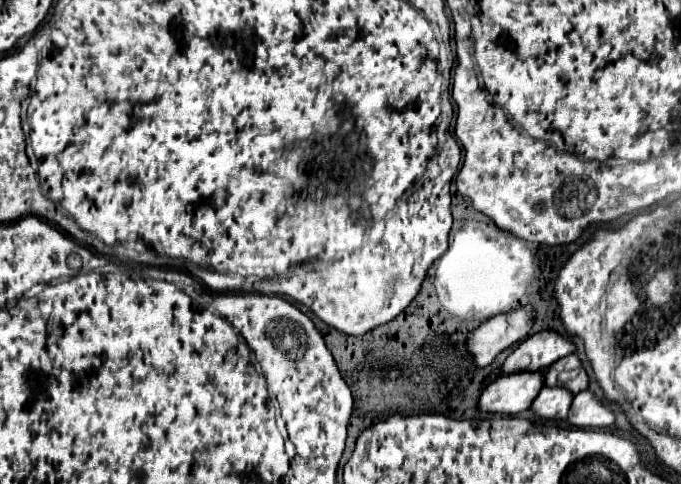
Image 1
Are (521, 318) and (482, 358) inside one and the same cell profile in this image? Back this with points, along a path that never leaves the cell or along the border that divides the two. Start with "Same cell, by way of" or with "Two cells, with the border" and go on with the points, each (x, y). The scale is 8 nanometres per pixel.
Same cell, by way of (499, 345)

